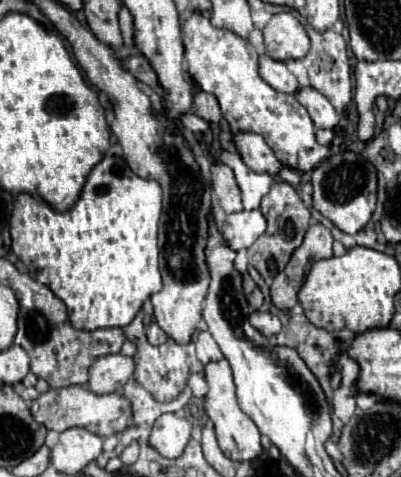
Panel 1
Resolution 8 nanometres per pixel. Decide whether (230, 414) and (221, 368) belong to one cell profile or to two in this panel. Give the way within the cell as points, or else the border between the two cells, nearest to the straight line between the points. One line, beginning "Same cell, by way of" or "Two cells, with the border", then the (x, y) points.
Same cell, by way of (215, 391)

